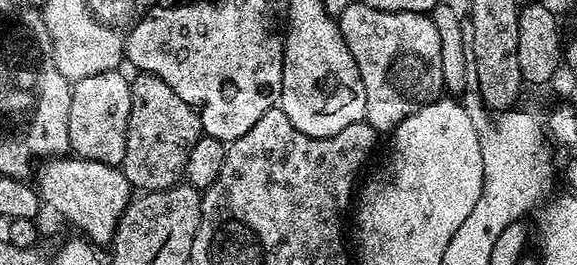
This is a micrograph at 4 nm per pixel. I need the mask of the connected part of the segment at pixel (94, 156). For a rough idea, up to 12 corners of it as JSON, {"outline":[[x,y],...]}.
{"outline":[[119,69],[72,87],[68,145],[117,168],[130,82]]}

